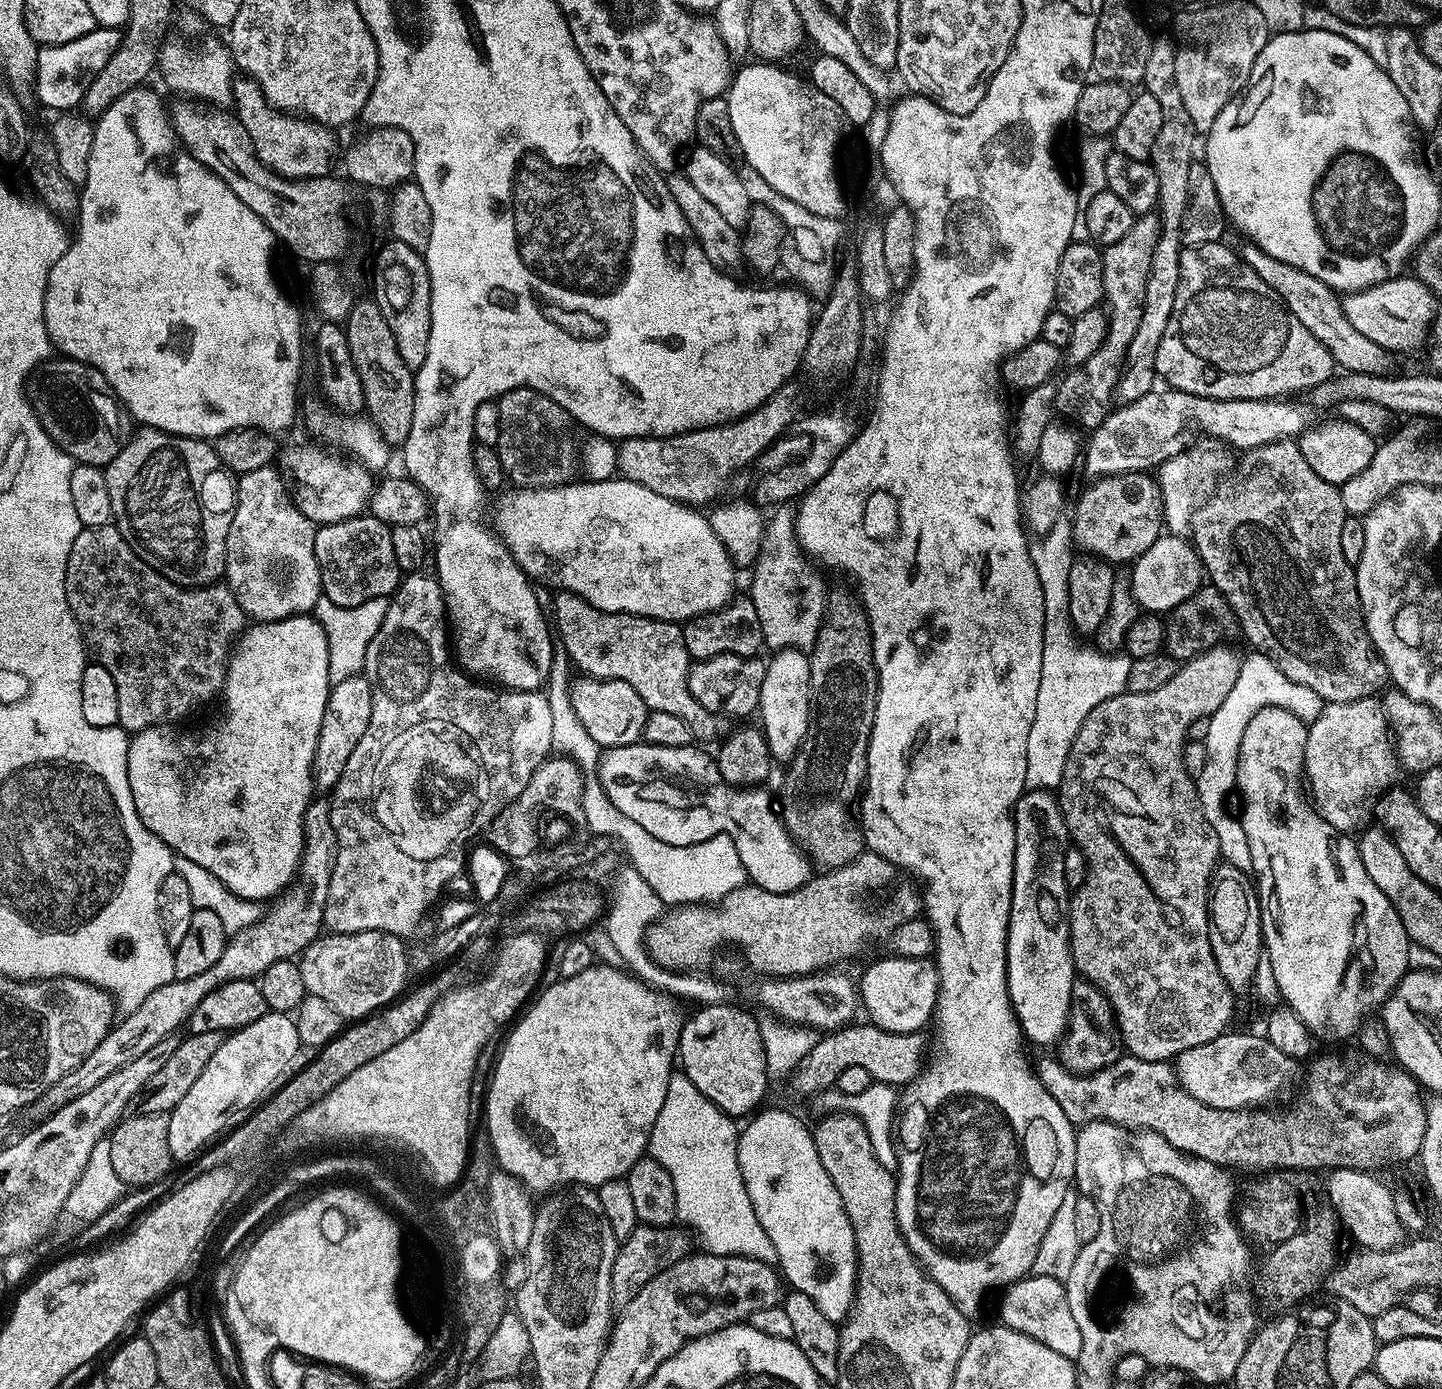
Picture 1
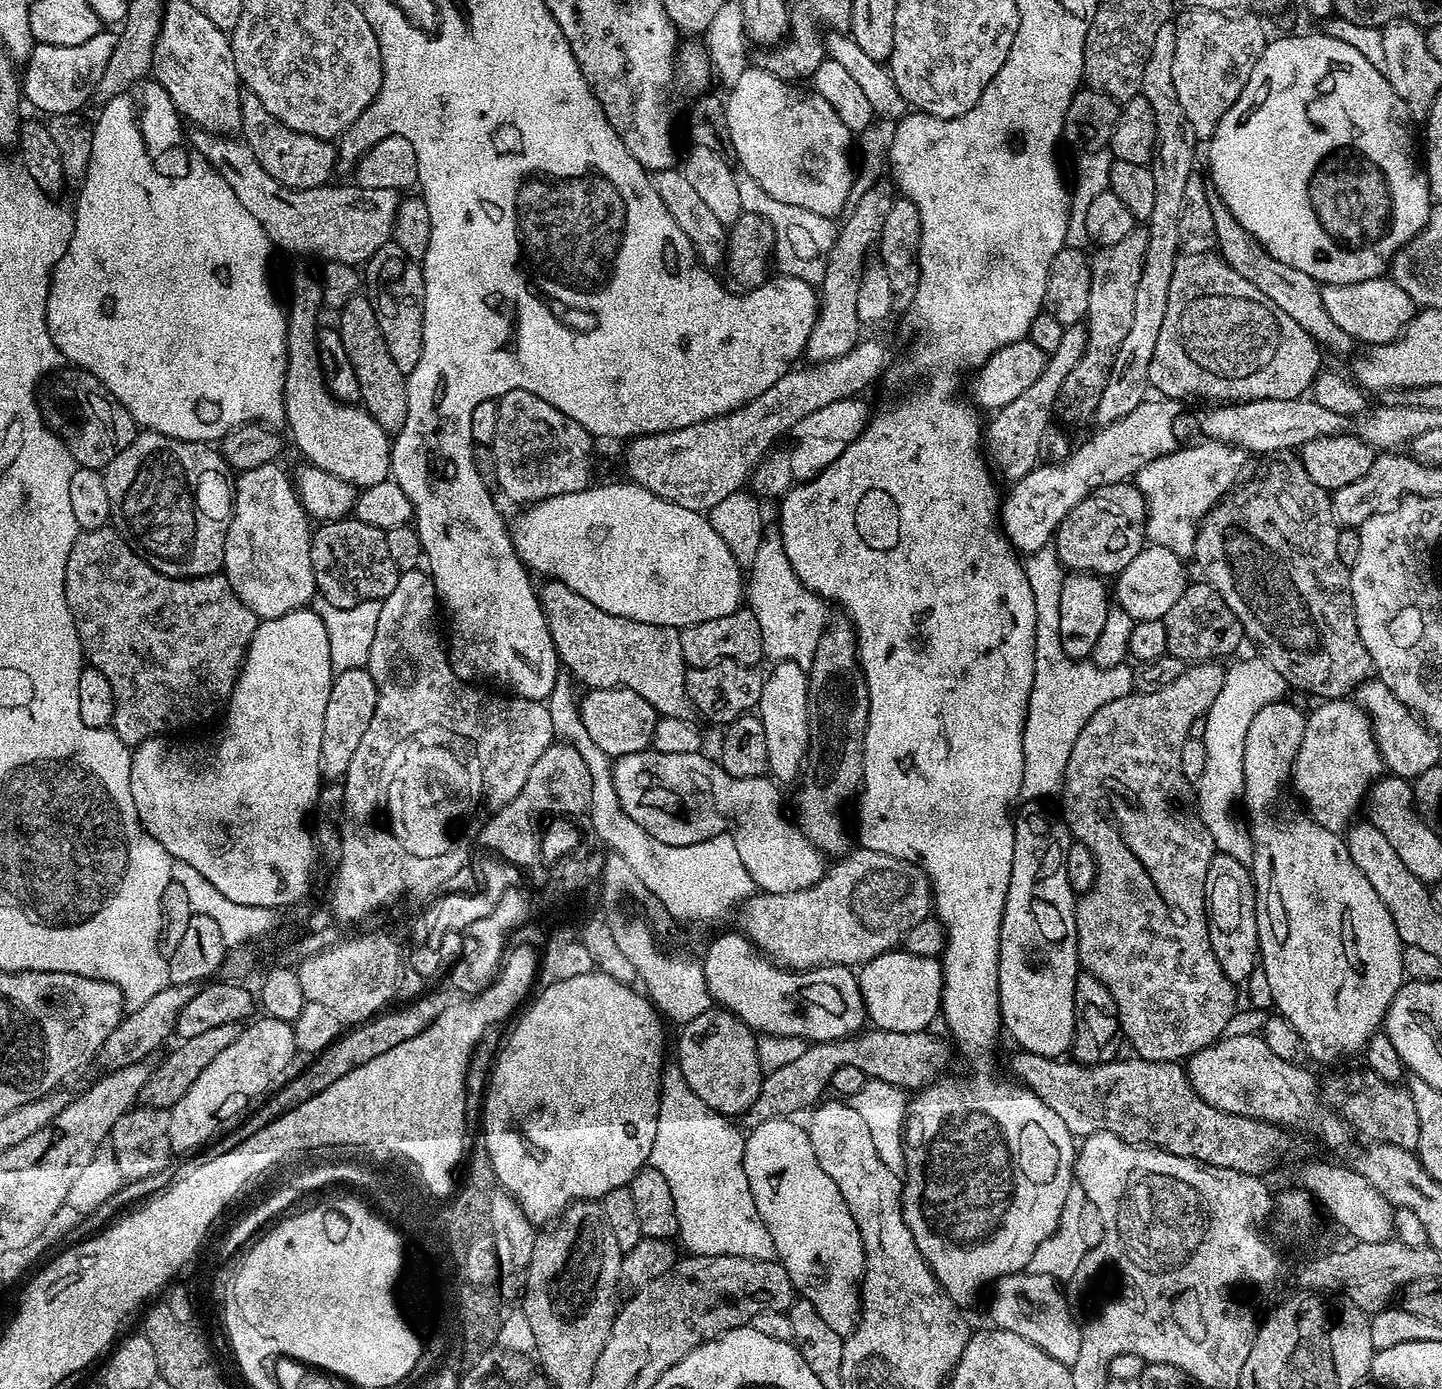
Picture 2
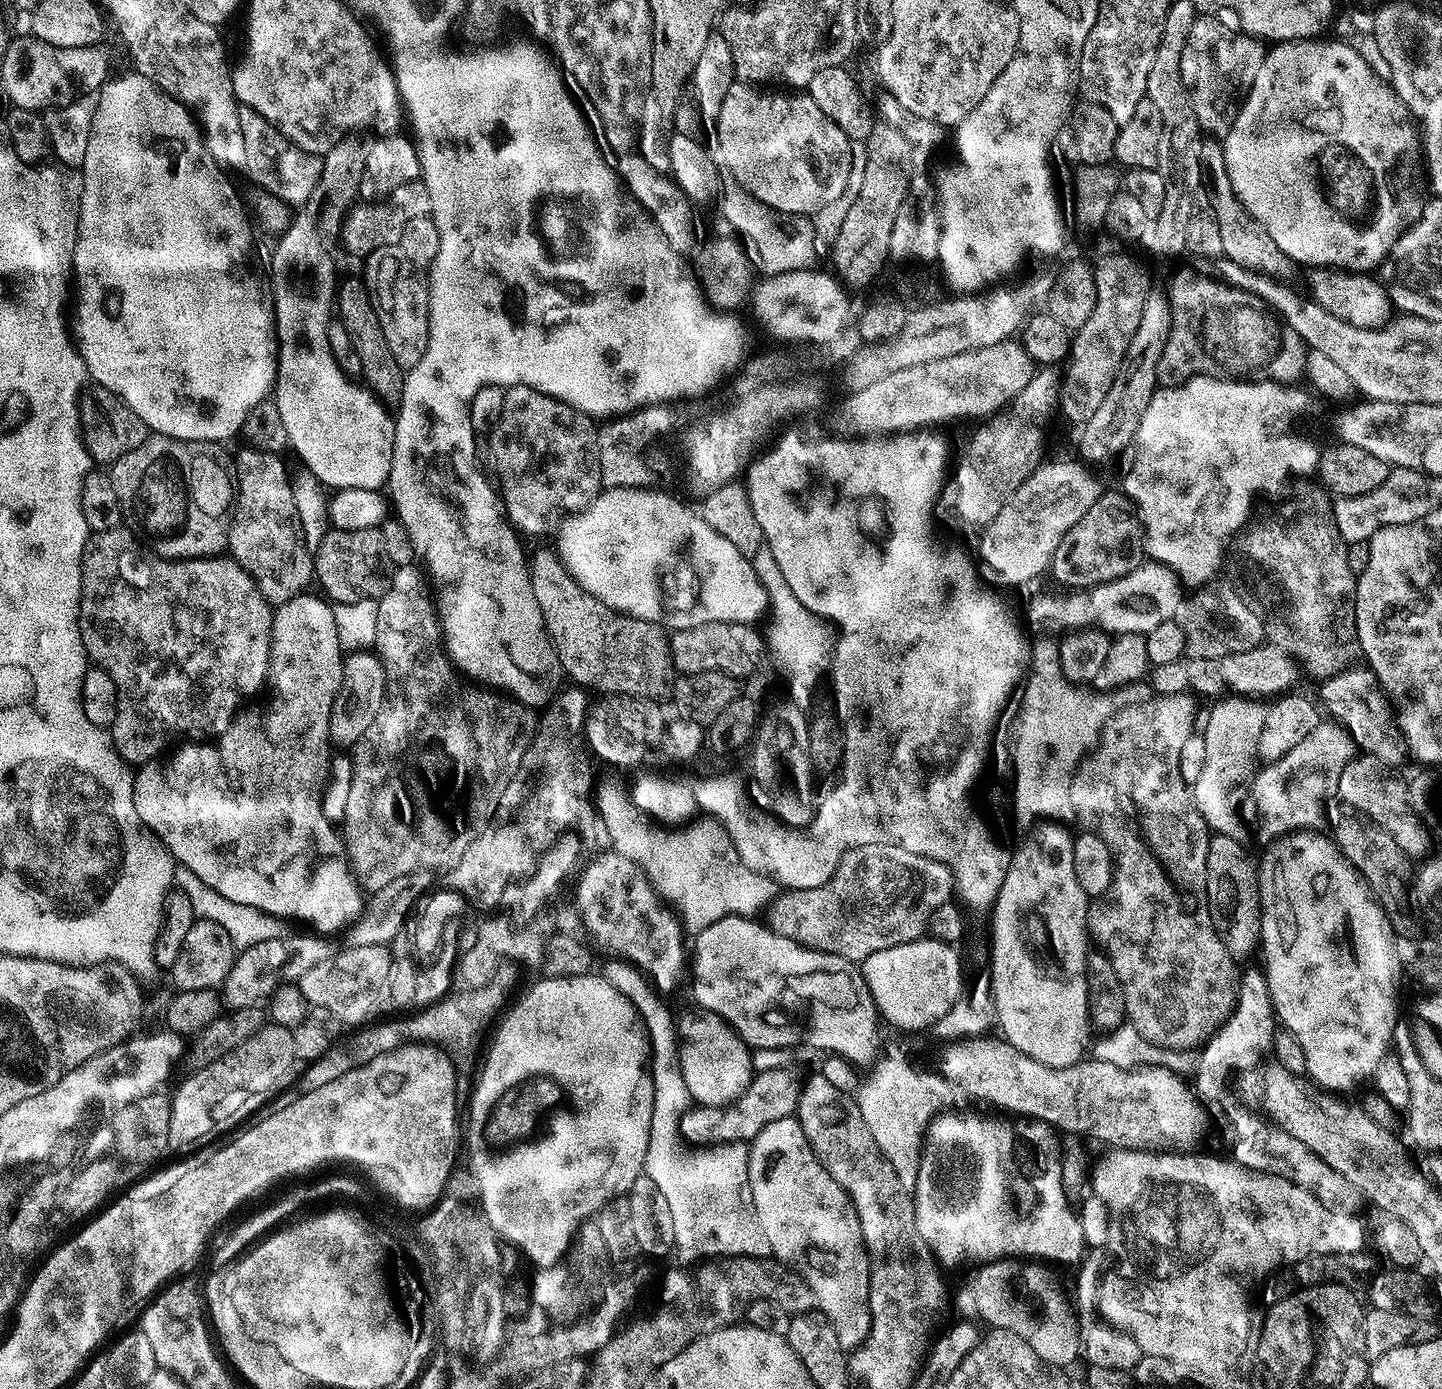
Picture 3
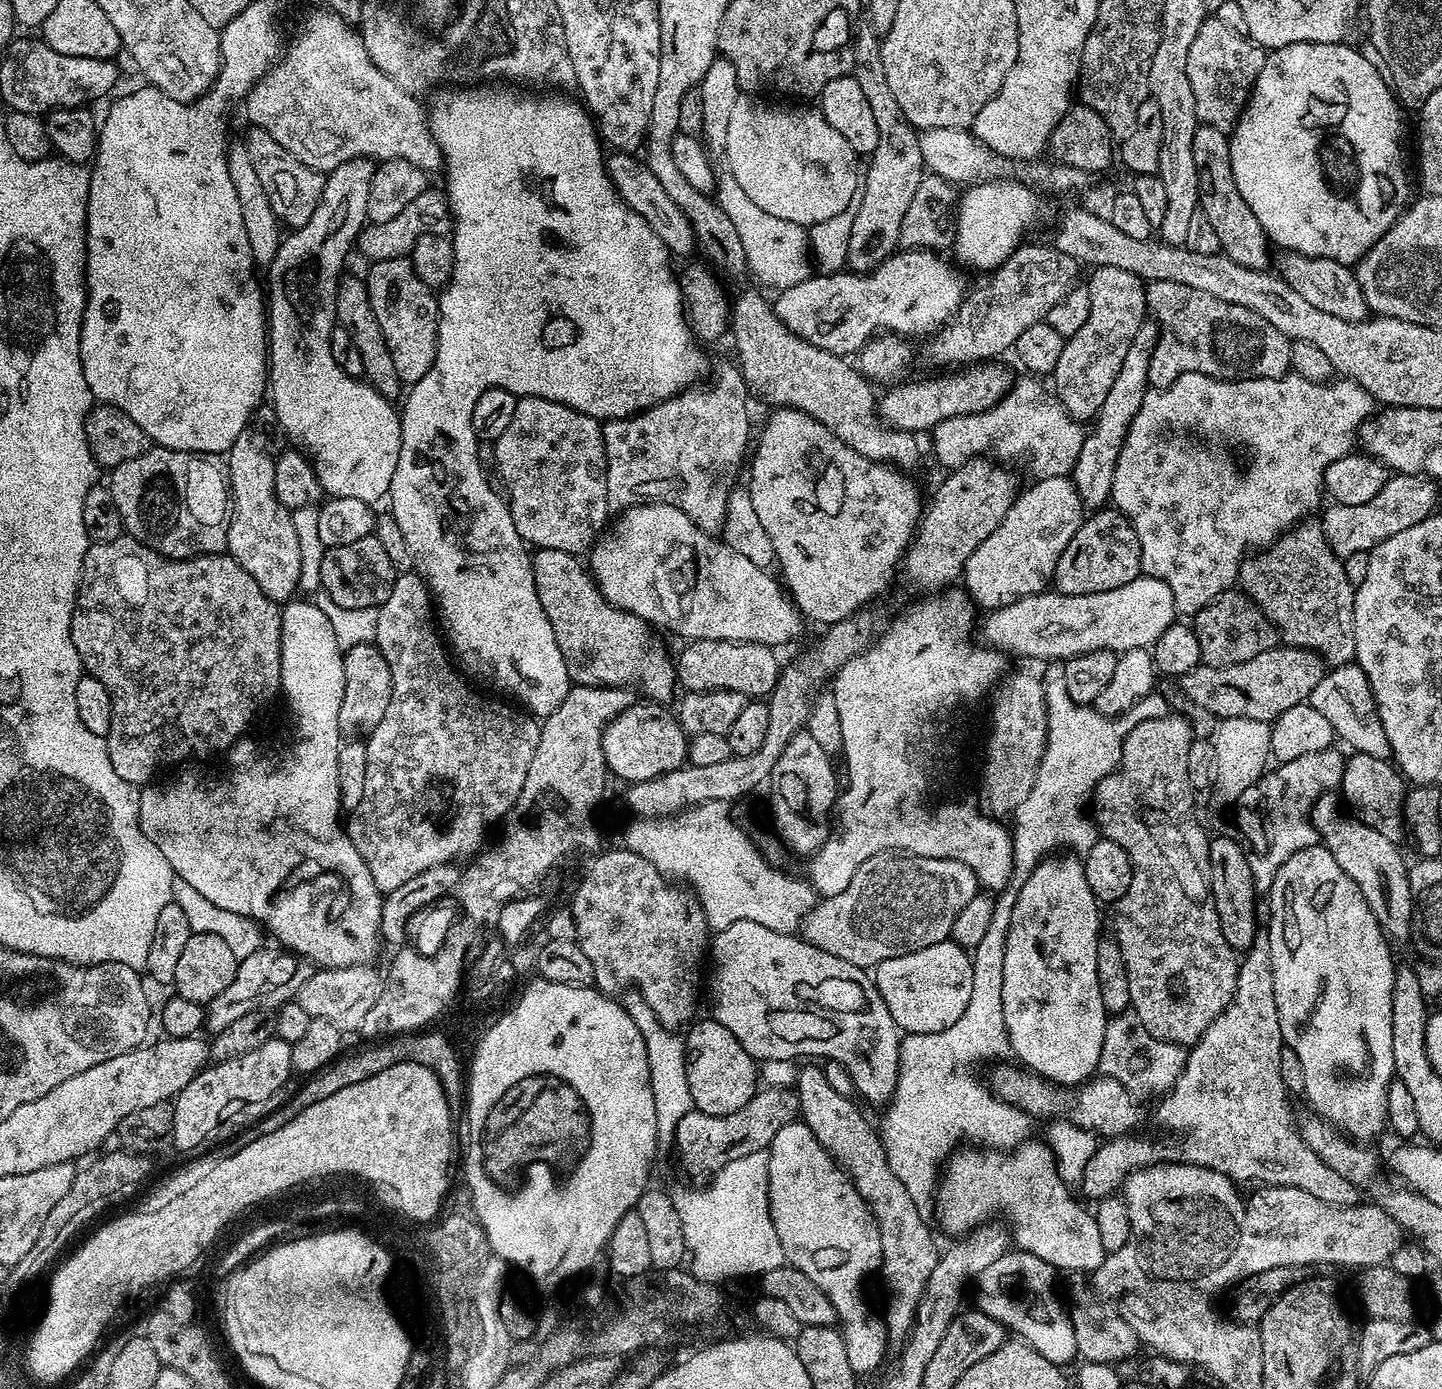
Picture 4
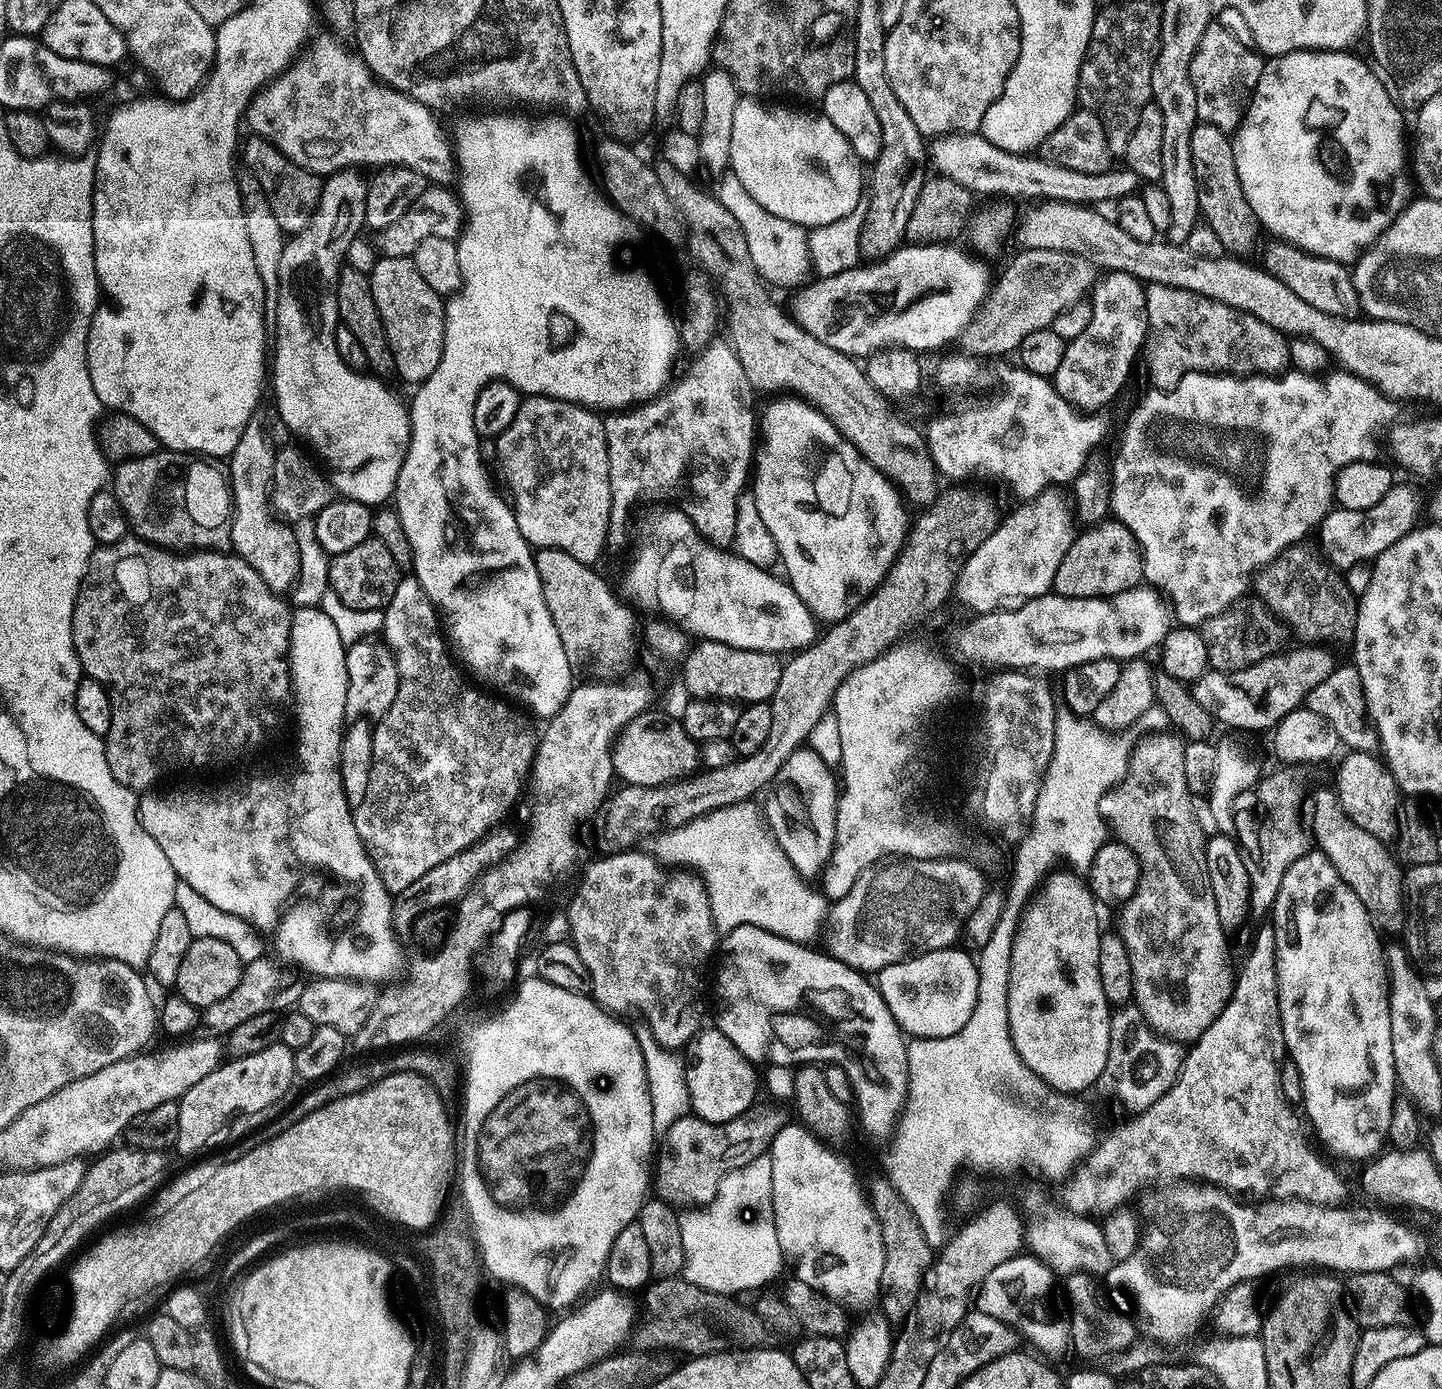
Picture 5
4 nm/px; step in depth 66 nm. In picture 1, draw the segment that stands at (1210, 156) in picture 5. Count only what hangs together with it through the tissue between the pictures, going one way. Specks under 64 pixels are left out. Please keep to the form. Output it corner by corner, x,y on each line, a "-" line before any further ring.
1247,247
1239,249
1241,261
1249,264
1254,274
1266,282
1268,291
1283,303
1290,314
1294,314
1294,318
1298,318
1298,322
1302,322
1302,326
1306,326
1306,330
1310,330
1310,334
1314,334
1314,338
1318,338
1318,342
1322,342
1322,346
1326,346
1326,350
1330,350
1334,362
1344,372
1382,376
1393,371
1393,353
1378,346
1378,342
1370,342
1370,338
1365,338
1354,327
1350,318
1346,318
1341,297
1333,288
1326,286
1326,282
1314,278
1314,274
1306,274
1306,270
1298,270
1286,262
1278,262
1278,258
1270,258
1261,248

